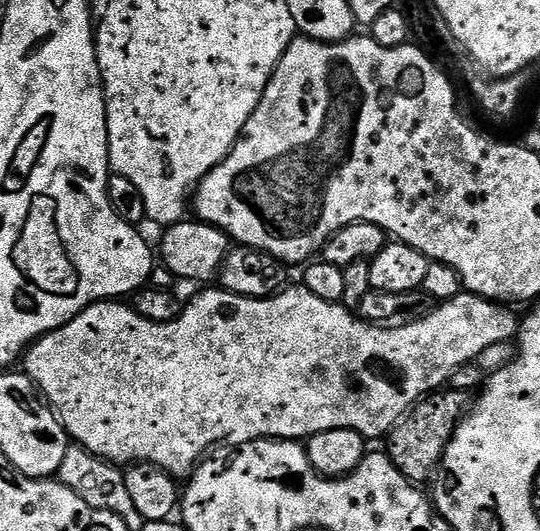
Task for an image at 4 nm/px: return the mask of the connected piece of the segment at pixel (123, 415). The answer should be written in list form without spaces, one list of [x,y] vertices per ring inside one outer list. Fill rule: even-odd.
[[[212,287],[199,293],[183,306],[183,313],[169,323],[153,323],[145,319],[130,304],[119,299],[97,301],[85,311],[81,311],[69,323],[60,329],[40,337],[25,354],[25,372],[48,405],[59,415],[59,422],[67,430],[67,436],[74,444],[82,445],[95,457],[102,457],[119,467],[132,463],[146,463],[161,467],[170,477],[186,479],[195,472],[195,466],[208,452],[210,445],[218,441],[228,441],[231,447],[238,447],[250,441],[264,439],[309,439],[321,431],[348,429],[357,431],[364,439],[371,437],[386,438],[391,428],[402,421],[420,400],[436,391],[442,390],[451,377],[463,365],[470,365],[489,347],[510,342],[517,333],[517,317],[510,313],[503,303],[486,301],[475,294],[462,292],[458,297],[436,304],[430,313],[408,325],[396,329],[386,329],[380,325],[371,325],[360,319],[342,303],[317,299],[313,291],[296,287],[284,288],[270,297],[242,297],[236,293],[226,293],[224,289]]]

